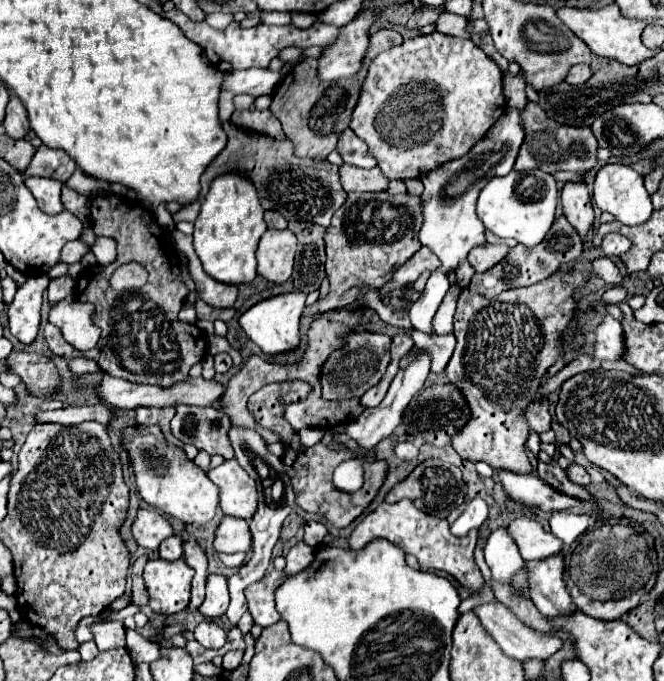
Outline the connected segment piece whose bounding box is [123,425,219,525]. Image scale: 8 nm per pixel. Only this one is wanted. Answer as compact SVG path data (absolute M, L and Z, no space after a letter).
M129 427L125 429L123 445L133 461L135 479L141 497L163 513L191 525L205 525L217 513L219 487L209 481L207 473L185 457L185 451L169 445L159 427Z

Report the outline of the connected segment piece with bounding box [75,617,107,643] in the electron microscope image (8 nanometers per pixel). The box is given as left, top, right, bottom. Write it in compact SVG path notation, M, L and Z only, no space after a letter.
M85 617L85 619L79 623L77 631L75 631L75 635L77 635L77 641L79 641L79 643L83 643L83 641L89 641L89 639L93 639L91 625L95 625L95 623L105 623L105 621L107 621L107 619L101 619L101 617Z

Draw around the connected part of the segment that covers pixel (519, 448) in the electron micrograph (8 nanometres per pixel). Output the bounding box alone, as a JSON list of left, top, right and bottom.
[445,271,591,473]

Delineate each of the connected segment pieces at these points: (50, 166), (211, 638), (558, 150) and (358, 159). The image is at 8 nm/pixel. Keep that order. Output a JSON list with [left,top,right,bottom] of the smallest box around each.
[[25,145,75,183],[195,621,227,649],[515,103,599,173],[337,129,377,169]]

